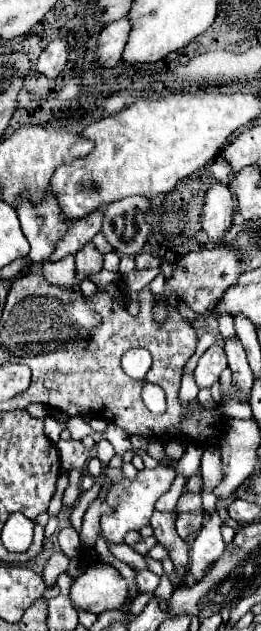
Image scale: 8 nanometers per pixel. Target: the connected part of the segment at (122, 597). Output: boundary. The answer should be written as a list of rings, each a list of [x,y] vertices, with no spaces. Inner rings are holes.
[[[93,563],[71,585],[69,597],[75,609],[99,615],[109,609],[121,609],[131,599],[131,591],[125,577],[121,577],[115,567]]]

